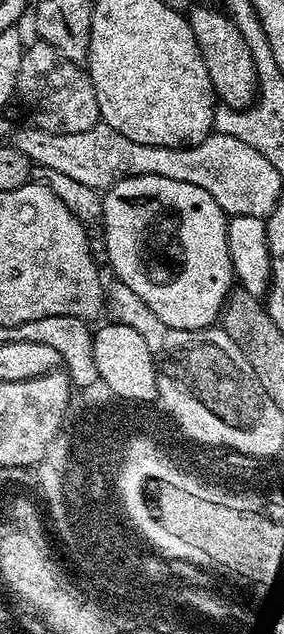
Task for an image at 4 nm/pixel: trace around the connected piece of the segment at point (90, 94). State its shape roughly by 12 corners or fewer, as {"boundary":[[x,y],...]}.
{"boundary":[[41,41],[16,88],[33,126],[67,135],[98,122],[89,70]]}

